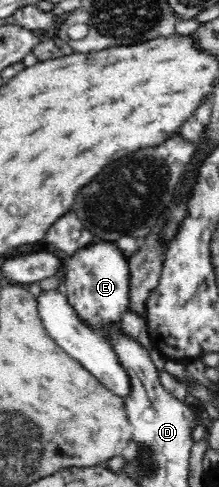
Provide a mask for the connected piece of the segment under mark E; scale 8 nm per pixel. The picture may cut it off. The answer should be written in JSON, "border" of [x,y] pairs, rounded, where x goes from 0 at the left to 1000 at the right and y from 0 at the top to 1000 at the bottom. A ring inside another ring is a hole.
{"border":[[[443,493],[338,515],[297,528],[292,559],[292,602],[365,655],[429,678],[548,659],[589,626],[594,554],[580,528],[525,497]]]}

